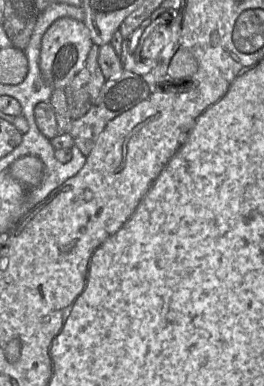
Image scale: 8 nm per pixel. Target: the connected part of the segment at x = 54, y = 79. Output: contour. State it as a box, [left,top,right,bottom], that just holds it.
[39,17,92,89]

